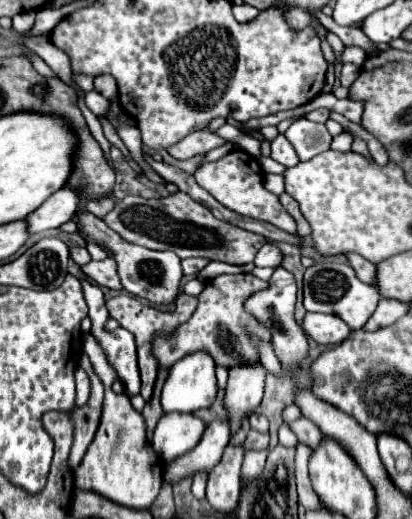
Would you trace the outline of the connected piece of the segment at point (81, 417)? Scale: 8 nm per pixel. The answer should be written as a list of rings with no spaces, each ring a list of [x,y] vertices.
[[[87,354],[81,356],[79,364],[87,370],[87,374],[91,378],[91,398],[89,398],[87,406],[75,408],[71,412],[71,418],[75,420],[75,444],[73,444],[71,456],[69,456],[71,470],[75,470],[79,466],[83,452],[87,452],[87,448],[97,432],[97,426],[101,420],[101,404],[103,404],[103,384],[99,384],[99,378],[95,376],[95,372],[87,360]]]

